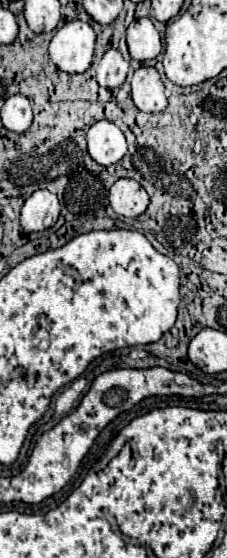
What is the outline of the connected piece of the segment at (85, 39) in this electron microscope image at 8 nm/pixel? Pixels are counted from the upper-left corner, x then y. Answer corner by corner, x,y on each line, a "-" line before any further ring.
72,20
56,30
50,42
50,60
62,72
86,72
92,64
96,34
88,22

